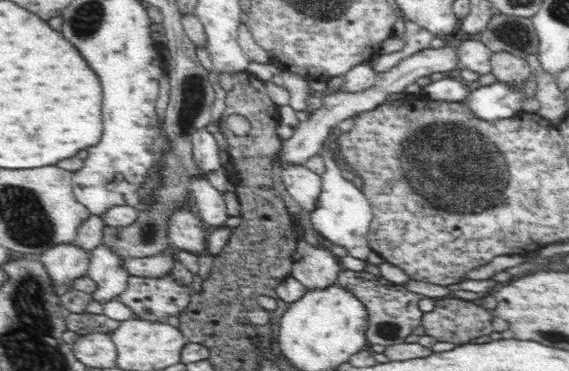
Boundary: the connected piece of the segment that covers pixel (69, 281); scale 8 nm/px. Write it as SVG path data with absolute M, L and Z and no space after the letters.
M74 243L56 244L52 249L46 249L40 255L40 262L50 280L58 285L64 285L72 289L73 281L80 277L86 276L90 251L83 250Z

